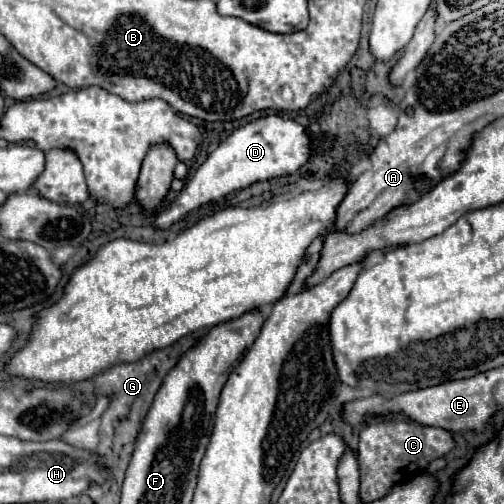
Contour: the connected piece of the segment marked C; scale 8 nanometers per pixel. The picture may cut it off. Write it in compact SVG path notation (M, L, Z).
M380 419L362 427L358 443L360 463L360 501L372 503L390 493L390 489L406 479L408 473L426 471L428 463L450 453L456 447L450 431L440 427L428 427L410 419Z

